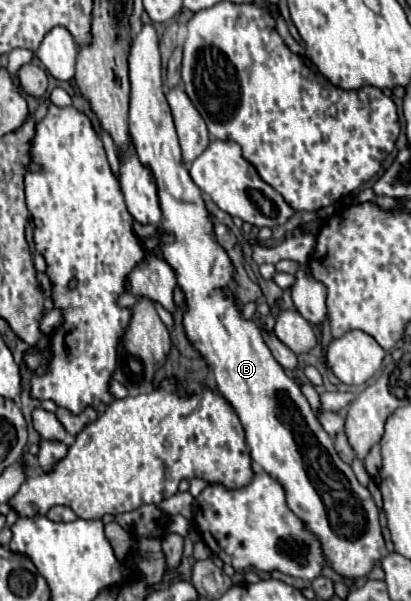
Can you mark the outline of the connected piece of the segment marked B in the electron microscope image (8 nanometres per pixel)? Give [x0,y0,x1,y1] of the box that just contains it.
[129,24,387,578]

